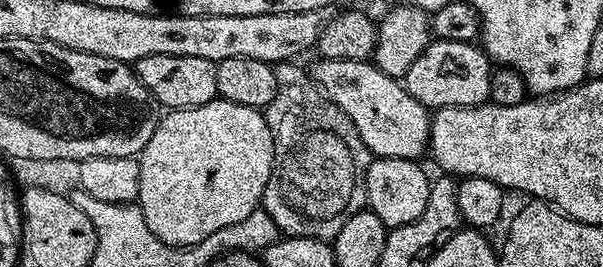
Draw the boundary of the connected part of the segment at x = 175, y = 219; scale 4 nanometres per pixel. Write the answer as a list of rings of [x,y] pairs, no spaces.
[[[215,98],[207,105],[182,111],[170,110],[160,116],[151,141],[139,156],[139,193],[136,202],[147,221],[147,229],[172,247],[194,247],[211,233],[243,221],[261,207],[261,198],[273,168],[273,138],[264,114],[256,107],[235,105]]]

